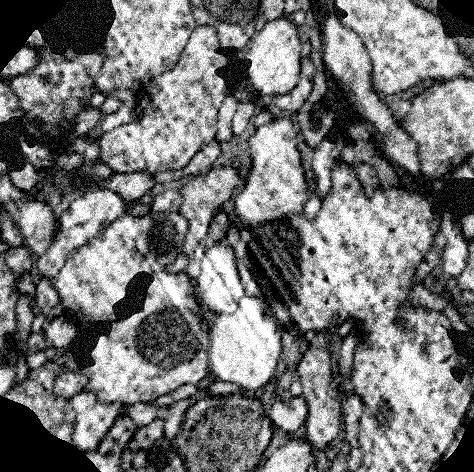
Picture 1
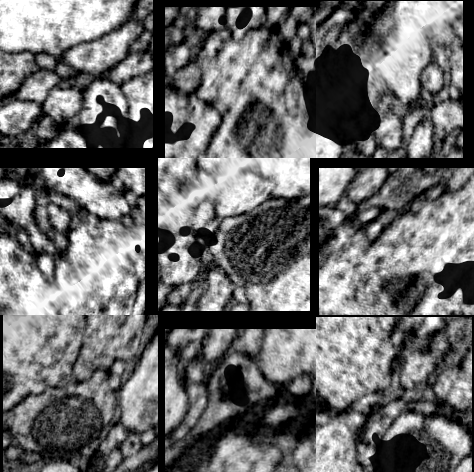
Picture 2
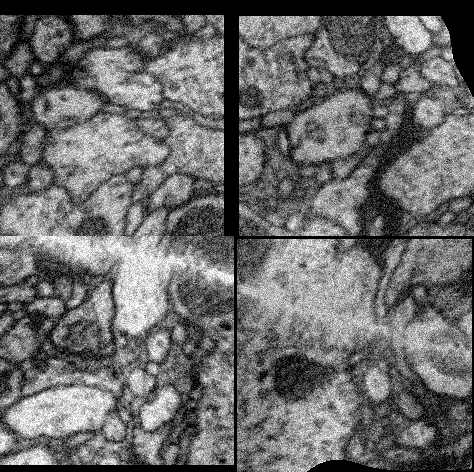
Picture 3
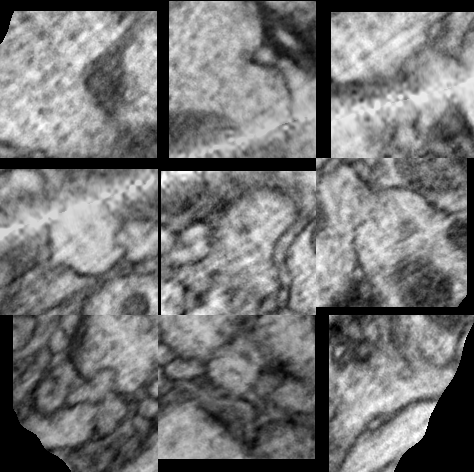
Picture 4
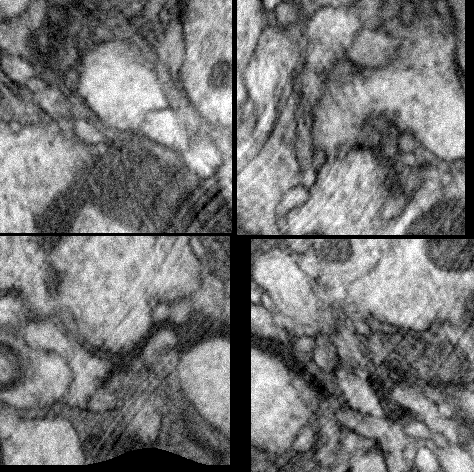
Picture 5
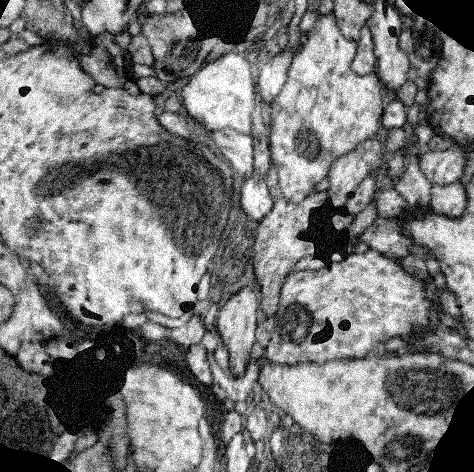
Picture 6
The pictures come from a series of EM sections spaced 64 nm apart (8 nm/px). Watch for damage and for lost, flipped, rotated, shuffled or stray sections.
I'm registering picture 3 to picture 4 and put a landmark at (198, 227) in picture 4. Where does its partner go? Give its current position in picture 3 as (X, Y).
(183, 197)

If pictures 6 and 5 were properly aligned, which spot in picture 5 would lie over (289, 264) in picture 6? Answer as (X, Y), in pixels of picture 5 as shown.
(275, 206)

